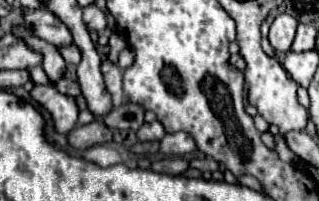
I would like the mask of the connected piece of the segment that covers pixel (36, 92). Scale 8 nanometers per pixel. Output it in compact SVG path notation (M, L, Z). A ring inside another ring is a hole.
M53 84L51 86L35 86L31 90L31 96L51 112L53 122L57 132L61 134L69 134L77 120L79 120L79 108L73 96L65 96L61 94Z

